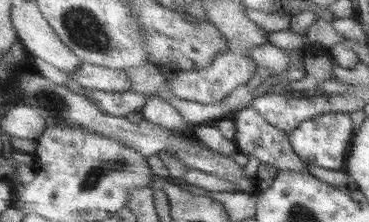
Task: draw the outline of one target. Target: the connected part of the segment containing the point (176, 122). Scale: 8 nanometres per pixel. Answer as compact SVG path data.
M148 97L143 114L144 118L148 119L148 122L170 130L181 130L179 134L182 135L192 132L195 127L194 124L185 122L185 118L178 110L174 109L172 105L161 97Z

